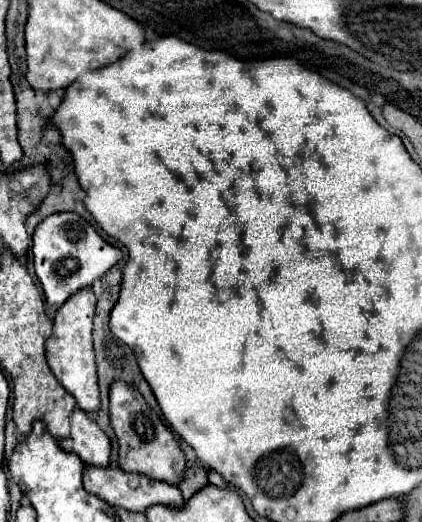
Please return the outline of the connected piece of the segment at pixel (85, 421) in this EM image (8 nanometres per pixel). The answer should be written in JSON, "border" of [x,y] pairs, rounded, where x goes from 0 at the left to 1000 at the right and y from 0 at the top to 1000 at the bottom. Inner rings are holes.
{"border":[[[175,784],[166,795],[166,814],[166,841],[147,841],[142,856],[156,868],[185,872],[204,895],[256,895],[265,849],[256,833],[227,814],[227,807],[209,791]]]}

